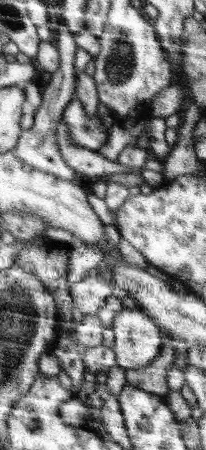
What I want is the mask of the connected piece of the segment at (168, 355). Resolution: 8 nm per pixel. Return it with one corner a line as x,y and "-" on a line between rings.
163,341
162,351
147,367
127,369
125,373
127,383
149,393
166,396
170,391
166,378
168,378
168,370
174,364
176,350
176,342

